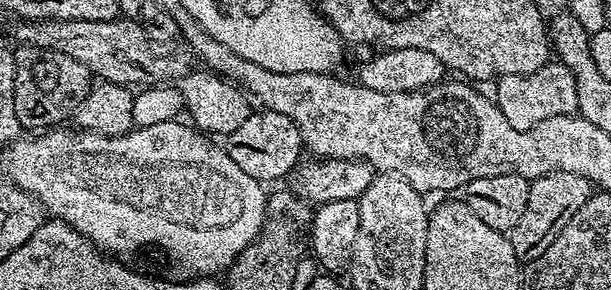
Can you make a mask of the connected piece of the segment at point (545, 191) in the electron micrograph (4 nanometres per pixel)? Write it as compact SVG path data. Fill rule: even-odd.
M550 171L541 177L530 180L531 188L529 189L529 201L525 204L525 213L521 213L521 221L517 221L515 230L510 232L509 238L513 245L513 253L524 263L529 264L569 225L569 217L589 201L593 193L593 185L585 177L577 173L565 173L564 171Z

